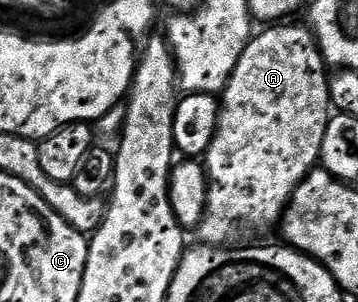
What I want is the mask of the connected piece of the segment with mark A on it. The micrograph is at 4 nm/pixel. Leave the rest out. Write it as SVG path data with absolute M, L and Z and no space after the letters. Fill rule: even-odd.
M271 24L263 31L256 33L252 37L251 43L241 52L241 60L237 60L237 68L233 68L231 78L227 81L227 86L221 92L221 105L219 108L219 123L215 129L213 140L209 144L205 155L206 174L210 186L207 194L207 207L202 220L197 227L199 234L198 241L204 246L226 247L228 244L235 244L239 237L246 230L267 230L270 226L278 227L287 206L291 202L293 192L305 180L305 176L316 169L320 161L319 153L321 144L325 140L325 128L333 117L333 107L331 104L331 84L329 81L329 67L323 60L323 53L319 50L319 41L315 39L315 31L310 25L287 26L291 24Z

